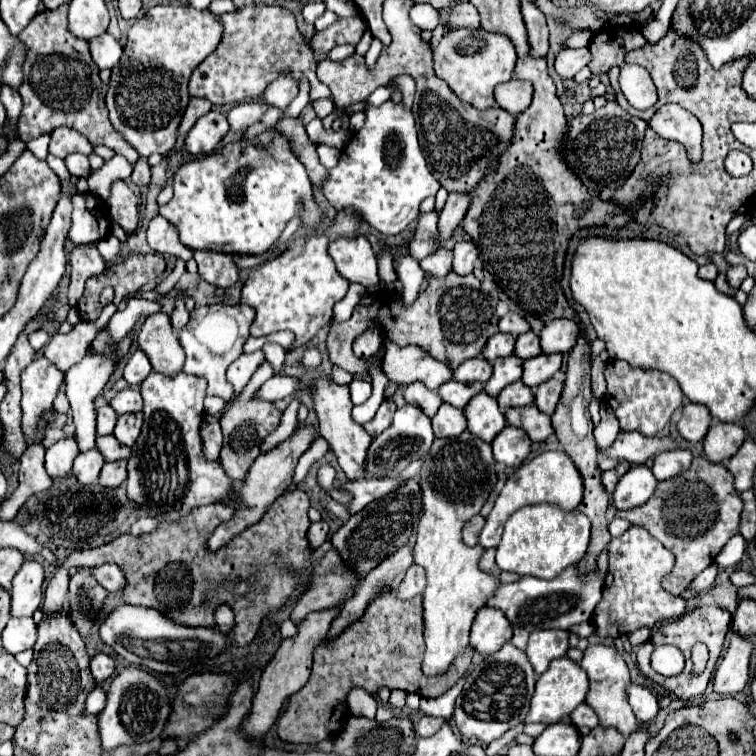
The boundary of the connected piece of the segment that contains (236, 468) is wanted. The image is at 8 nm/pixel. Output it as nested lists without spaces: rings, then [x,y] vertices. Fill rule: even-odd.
[[[264,360],[260,364],[260,368],[254,372],[254,376],[250,378],[248,386],[242,390],[240,398],[232,402],[230,410],[220,418],[220,424],[222,424],[222,434],[224,434],[224,444],[222,444],[222,452],[220,452],[220,464],[222,468],[226,470],[226,474],[240,482],[244,480],[244,474],[248,472],[248,468],[252,466],[252,462],[256,460],[256,456],[260,454],[260,442],[262,438],[266,438],[272,430],[276,430],[278,422],[280,422],[280,412],[274,408],[274,404],[270,402],[254,402],[252,396],[254,392],[270,378],[274,376],[274,368],[268,360]]]

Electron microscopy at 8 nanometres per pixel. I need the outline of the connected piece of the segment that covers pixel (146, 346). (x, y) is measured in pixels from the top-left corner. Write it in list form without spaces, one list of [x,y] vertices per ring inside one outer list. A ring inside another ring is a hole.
[[[158,312],[146,318],[138,332],[138,346],[146,352],[156,372],[172,376],[182,370],[184,350],[166,314]]]

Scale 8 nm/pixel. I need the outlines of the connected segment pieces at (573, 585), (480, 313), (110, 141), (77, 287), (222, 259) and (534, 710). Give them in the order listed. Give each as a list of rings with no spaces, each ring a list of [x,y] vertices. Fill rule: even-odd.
[[[568,566],[564,574],[552,578],[552,582],[540,582],[540,578],[520,578],[514,584],[500,586],[498,594],[492,596],[488,606],[504,610],[512,626],[522,626],[528,632],[560,628],[570,630],[574,624],[588,622],[596,604],[602,598],[604,582],[598,570],[590,570],[588,574],[580,574],[578,566]]]
[[[450,272],[446,278],[432,278],[426,292],[422,292],[408,308],[402,304],[400,296],[386,292],[376,294],[370,306],[356,306],[350,320],[340,324],[332,322],[332,330],[328,334],[330,360],[350,374],[366,374],[368,364],[366,360],[354,356],[352,342],[364,330],[380,328],[384,336],[394,340],[398,346],[420,346],[436,360],[456,370],[464,360],[476,358],[488,338],[498,332],[498,316],[488,298],[482,294],[480,286],[480,280],[472,274],[456,276],[454,272]]]
[[[62,4],[56,10],[38,12],[30,20],[30,24],[18,34],[18,40],[26,48],[26,56],[22,64],[24,78],[18,88],[24,102],[22,116],[18,122],[20,140],[30,142],[32,138],[50,134],[60,126],[68,126],[80,132],[84,138],[88,138],[92,146],[104,144],[116,150],[116,154],[126,156],[128,162],[132,164],[136,162],[138,154],[112,128],[104,102],[106,88],[102,88],[100,70],[90,56],[88,42],[84,38],[70,34],[66,16],[68,16],[68,4]]]
[[[80,246],[72,250],[72,272],[70,272],[70,288],[68,288],[68,304],[76,306],[84,292],[84,282],[90,276],[96,276],[106,270],[106,260],[96,250],[96,246]]]
[[[194,252],[198,274],[202,280],[218,286],[232,288],[238,282],[238,266],[232,256],[220,252]]]
[[[568,656],[556,658],[550,662],[548,670],[542,676],[538,676],[526,722],[556,724],[560,720],[566,720],[572,714],[572,710],[584,702],[586,694],[588,694],[588,678],[586,678],[586,672],[580,668],[580,664],[572,662]]]

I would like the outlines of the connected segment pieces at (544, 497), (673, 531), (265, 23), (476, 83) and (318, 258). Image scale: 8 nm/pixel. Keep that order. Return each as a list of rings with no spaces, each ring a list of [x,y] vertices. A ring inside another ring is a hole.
[[[556,450],[556,452],[544,452],[544,454],[536,456],[530,462],[524,462],[508,478],[504,490],[500,492],[500,496],[498,496],[492,512],[490,512],[490,516],[486,518],[486,526],[484,526],[482,534],[480,534],[480,544],[484,548],[496,548],[500,544],[506,520],[510,518],[510,514],[514,514],[516,510],[520,510],[522,506],[538,504],[538,502],[550,502],[550,504],[558,504],[564,510],[574,510],[582,502],[582,494],[584,494],[582,476],[576,470],[574,462],[568,458],[568,454],[564,454],[560,450]]]
[[[694,458],[692,468],[680,474],[680,478],[658,482],[650,502],[640,508],[618,512],[616,516],[628,518],[630,524],[646,528],[676,556],[676,566],[672,574],[668,574],[668,578],[664,580],[664,588],[672,594],[682,594],[690,586],[690,582],[714,562],[724,544],[738,532],[740,512],[742,498],[734,488],[734,478],[728,468],[724,464],[714,464],[704,458]],[[710,498],[716,504],[716,516],[714,522],[708,522],[706,528],[706,512],[710,512]]]
[[[242,6],[236,14],[222,14],[220,22],[224,24],[224,36],[220,46],[192,72],[190,78],[190,96],[196,98],[206,98],[212,104],[238,104],[244,100],[256,100],[260,98],[262,90],[282,72],[290,70],[294,74],[296,80],[300,80],[300,76],[308,76],[310,80],[310,99],[320,99],[321,97],[331,97],[328,86],[324,86],[318,78],[316,78],[316,60],[308,48],[308,44],[302,40],[302,34],[298,32],[294,14],[282,6]]]
[[[484,28],[448,30],[434,52],[434,72],[450,86],[450,90],[462,102],[468,102],[478,110],[488,110],[496,104],[492,92],[498,84],[508,82],[512,78],[514,64],[516,64],[516,48],[512,40],[504,34],[494,34]]]
[[[354,208],[336,210],[332,226],[326,232],[312,234],[308,238],[296,238],[294,242],[288,244],[288,248],[282,254],[278,254],[270,262],[264,262],[262,266],[259,265],[250,272],[250,276],[248,276],[248,280],[242,288],[242,294],[240,294],[240,304],[246,304],[246,306],[256,310],[256,318],[250,326],[250,334],[272,334],[272,332],[278,332],[278,330],[292,330],[296,334],[296,344],[294,346],[300,346],[300,344],[308,344],[316,336],[316,332],[324,324],[330,322],[332,306],[340,298],[344,298],[344,294],[348,292],[350,282],[344,276],[340,276],[340,272],[336,270],[336,264],[334,264],[332,256],[328,254],[328,244],[338,240],[338,238],[356,236],[360,220],[362,220],[362,216]]]

